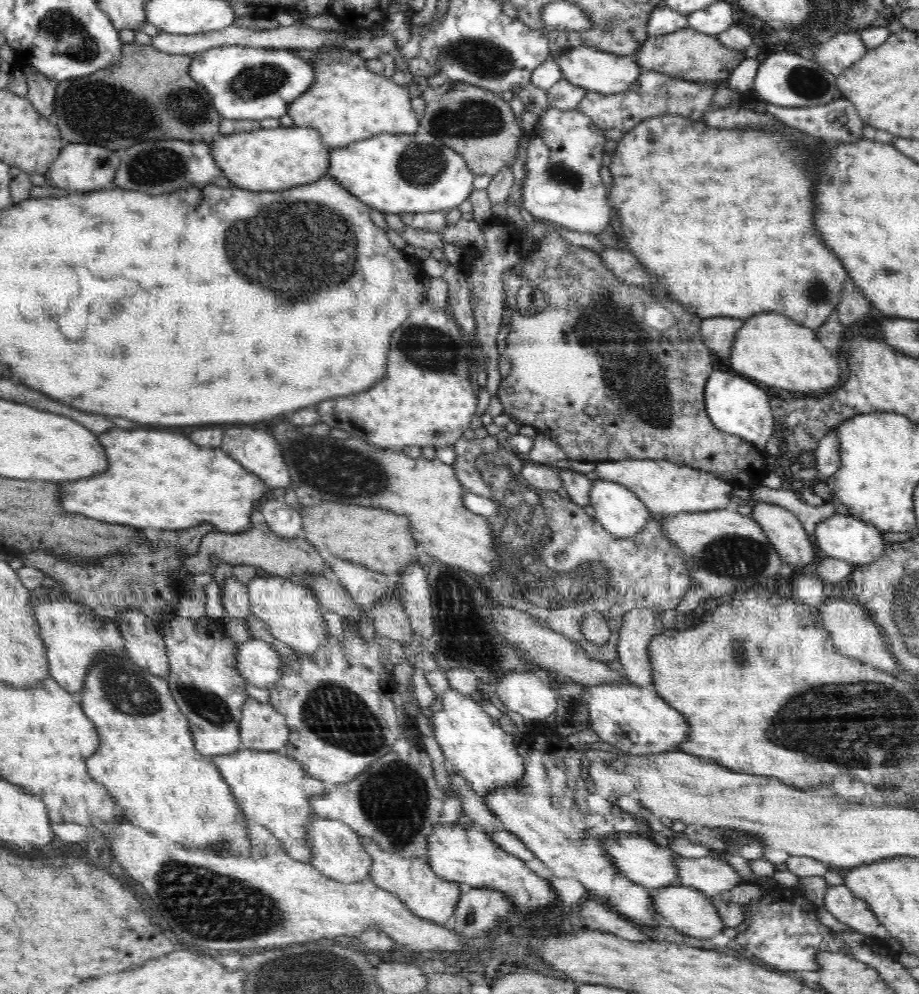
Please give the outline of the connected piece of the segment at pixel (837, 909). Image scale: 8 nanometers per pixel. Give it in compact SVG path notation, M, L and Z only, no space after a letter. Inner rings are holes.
M828 885L824 896L824 907L840 922L860 934L882 940L888 938L886 927L869 909L869 904L858 898L846 885Z

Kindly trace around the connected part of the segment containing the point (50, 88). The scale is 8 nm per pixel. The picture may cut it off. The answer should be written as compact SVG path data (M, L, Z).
M32 62L23 68L24 77L27 79L28 93L27 98L34 109L44 117L44 119L54 120L54 104L56 97L56 84L41 74Z

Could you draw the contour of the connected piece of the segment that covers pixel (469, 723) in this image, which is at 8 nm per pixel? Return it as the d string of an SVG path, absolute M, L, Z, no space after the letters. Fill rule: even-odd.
M451 688L442 694L441 710L434 712L434 736L443 755L478 796L483 799L488 792L508 788L520 783L525 776L525 758L514 743L517 735L508 734L495 717L488 715L474 696L464 696Z

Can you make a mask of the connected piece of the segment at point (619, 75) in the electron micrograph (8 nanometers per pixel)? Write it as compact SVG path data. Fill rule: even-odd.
M581 46L578 48L570 48L568 52L560 54L558 60L563 79L567 82L584 88L587 91L603 93L606 95L616 95L626 93L632 89L637 83L643 70L637 64L634 54L626 56L618 56L609 52L598 51L594 48Z

